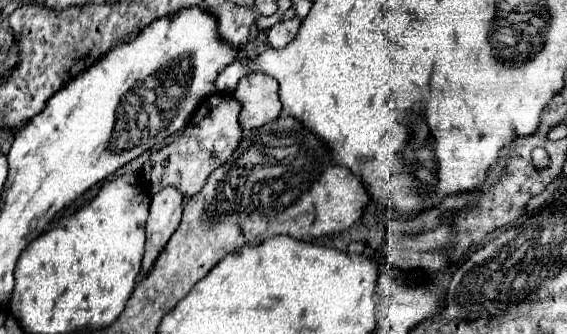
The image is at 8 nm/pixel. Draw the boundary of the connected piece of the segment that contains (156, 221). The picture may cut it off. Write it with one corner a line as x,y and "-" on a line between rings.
165,186
151,198
151,212
147,218
147,244
141,276
149,272
157,254
165,248
165,242
177,230
181,222
185,194
177,186

